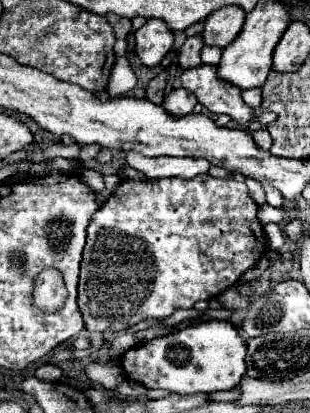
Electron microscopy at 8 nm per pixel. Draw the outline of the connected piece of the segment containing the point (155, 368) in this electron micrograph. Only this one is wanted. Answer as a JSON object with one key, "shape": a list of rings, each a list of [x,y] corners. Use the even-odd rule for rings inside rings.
{"shape":[[[209,320],[187,330],[165,334],[129,348],[121,356],[125,376],[145,388],[161,388],[175,394],[197,394],[231,390],[245,374],[247,346],[231,322]]]}

